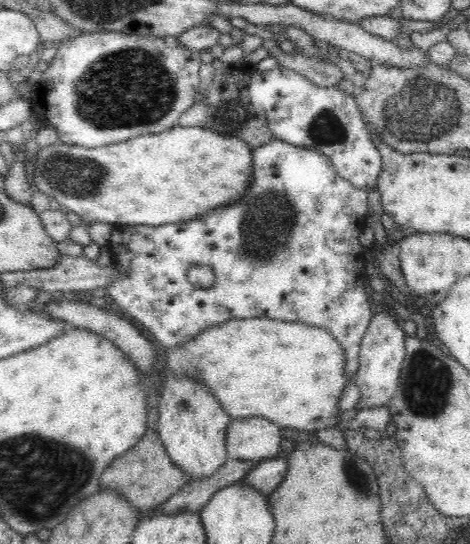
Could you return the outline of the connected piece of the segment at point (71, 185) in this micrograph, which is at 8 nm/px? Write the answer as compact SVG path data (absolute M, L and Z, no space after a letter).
M177 125L152 136L134 136L122 144L98 148L54 142L50 146L40 146L36 154L29 156L27 164L29 175L32 176L32 188L46 195L49 200L56 199L62 208L81 218L78 226L71 227L68 239L84 246L84 234L88 232L90 222L115 226L162 226L194 220L216 206L238 200L251 184L252 151L241 138L228 138L203 127Z

